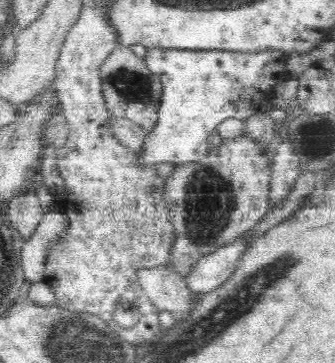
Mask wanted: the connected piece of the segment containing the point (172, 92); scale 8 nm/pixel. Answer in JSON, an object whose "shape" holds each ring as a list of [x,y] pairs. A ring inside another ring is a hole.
{"shape":[[[277,49],[263,51],[223,51],[210,50],[207,55],[201,55],[203,51],[194,50],[147,50],[145,62],[148,69],[155,73],[163,83],[163,95],[161,97],[158,112],[157,125],[150,130],[149,137],[145,141],[147,151],[139,154],[139,158],[147,164],[159,162],[171,162],[179,166],[198,162],[205,157],[210,150],[207,146],[209,135],[216,131],[216,125],[224,119],[240,119],[246,121],[253,115],[259,115],[265,110],[273,94],[273,87],[281,81],[291,79],[288,69],[288,55]]]}

